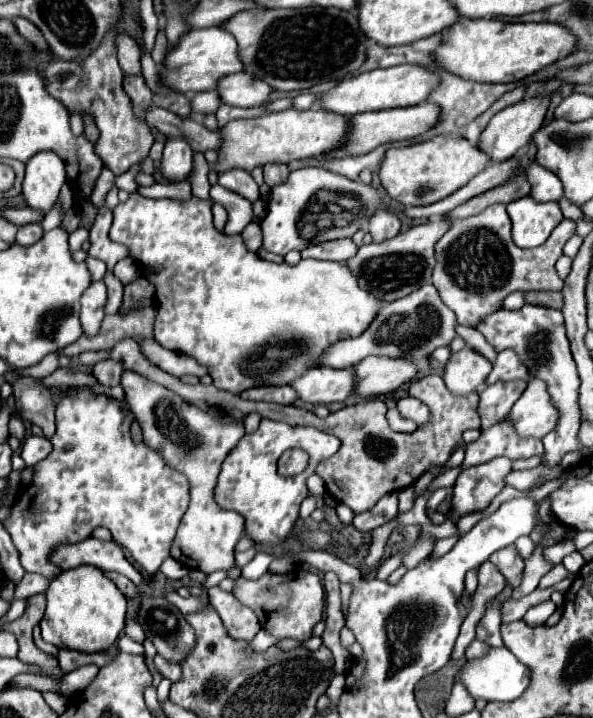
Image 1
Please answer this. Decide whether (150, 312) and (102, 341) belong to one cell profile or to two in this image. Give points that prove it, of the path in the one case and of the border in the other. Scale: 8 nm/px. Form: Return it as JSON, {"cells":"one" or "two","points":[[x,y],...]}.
{"cells":"one","points":[[124,325]]}

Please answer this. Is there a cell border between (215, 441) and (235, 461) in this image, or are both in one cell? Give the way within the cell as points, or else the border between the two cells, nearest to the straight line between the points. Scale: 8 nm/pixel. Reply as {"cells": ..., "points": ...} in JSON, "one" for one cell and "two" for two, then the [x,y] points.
{"cells":"two","points":[[245,433],[244,437],[225,457],[224,462],[222,462],[213,493],[215,501],[220,505],[220,508],[237,512],[244,519],[245,535]]}

